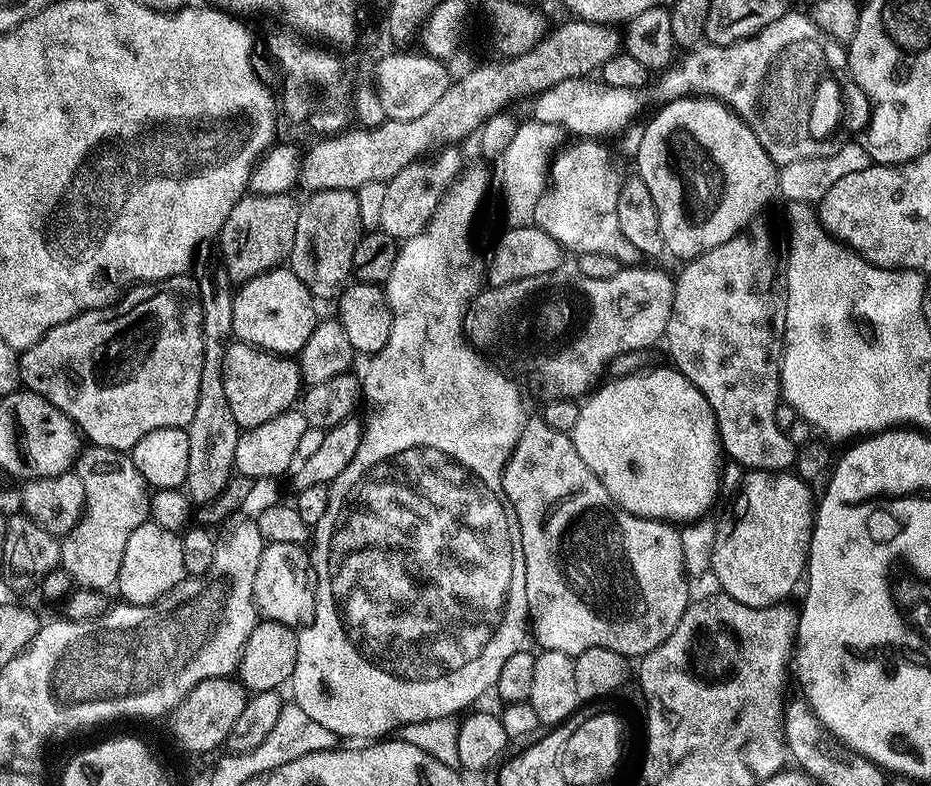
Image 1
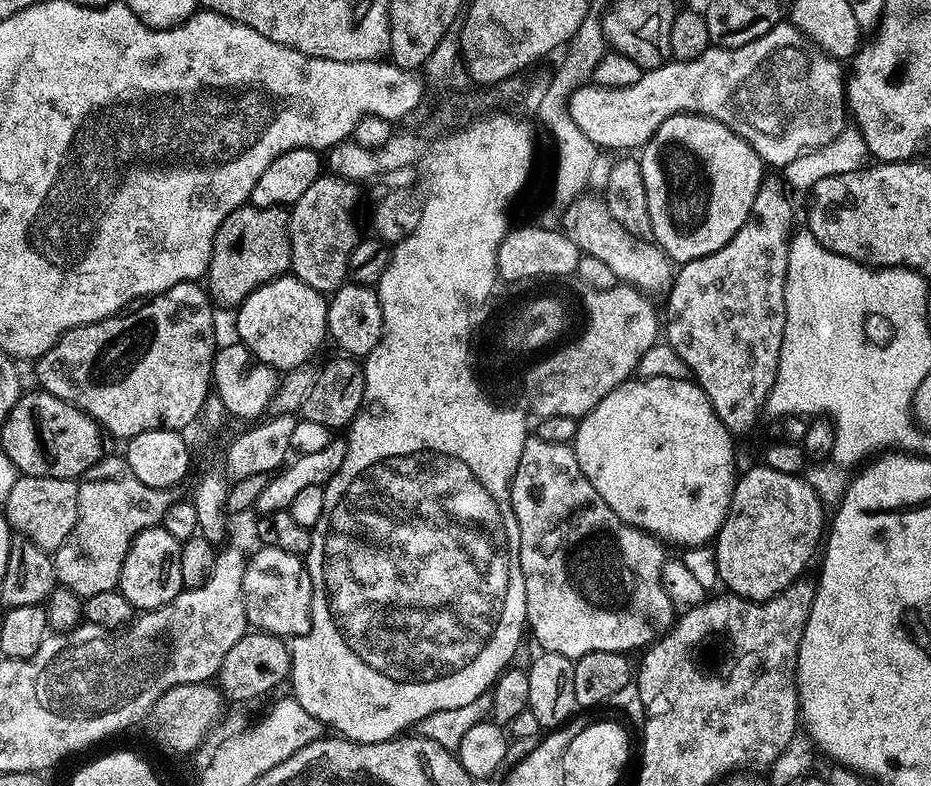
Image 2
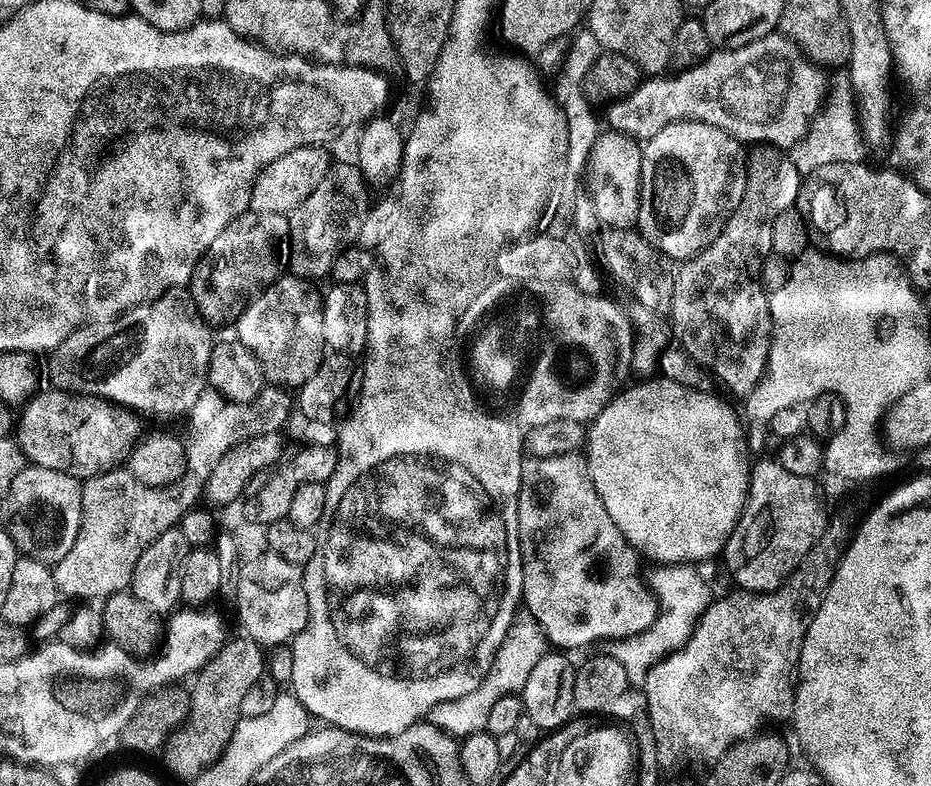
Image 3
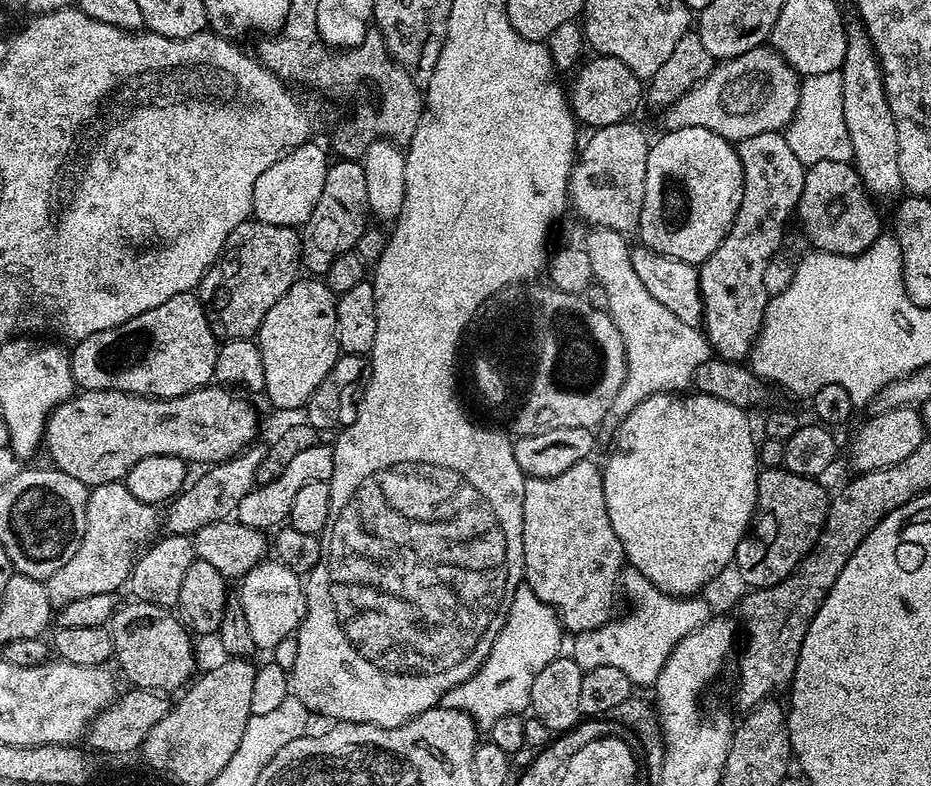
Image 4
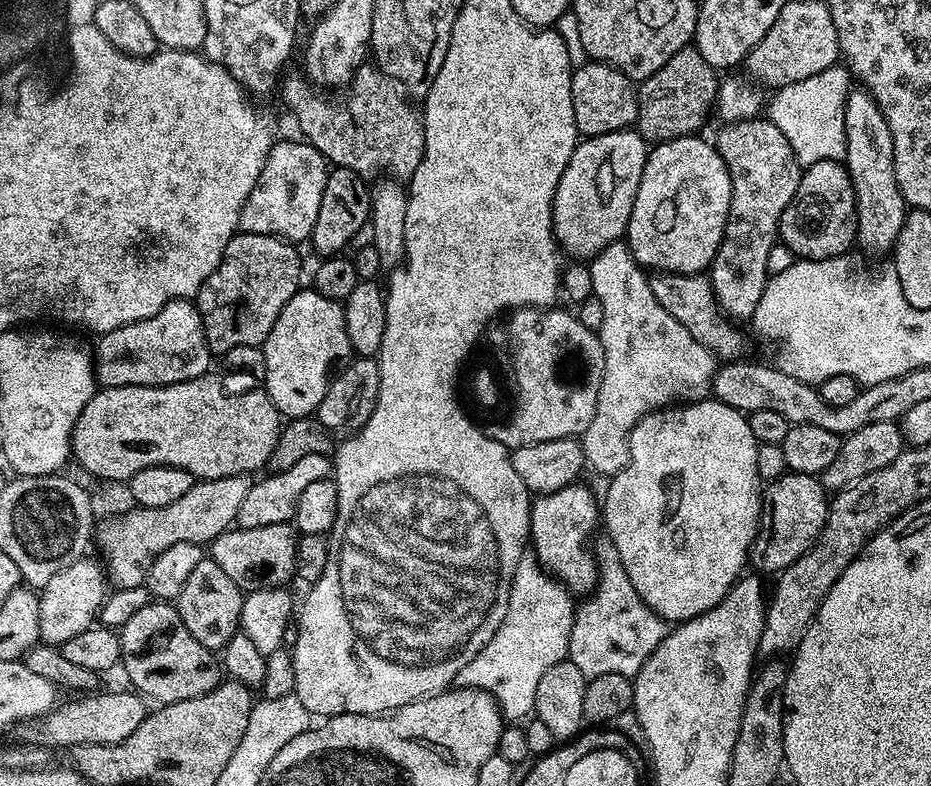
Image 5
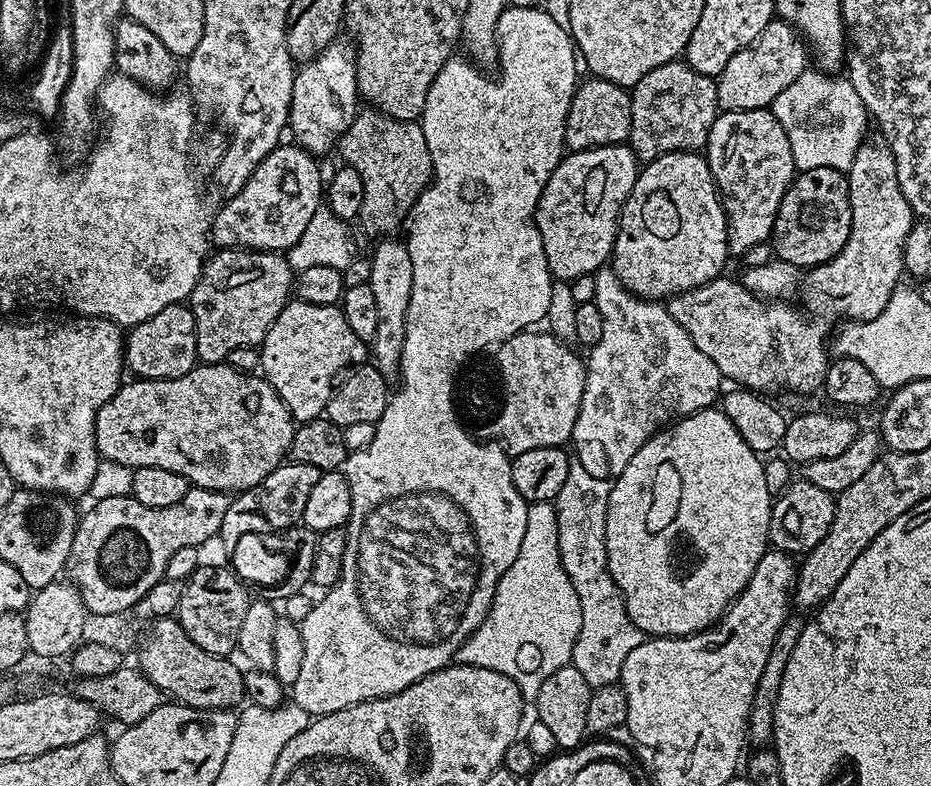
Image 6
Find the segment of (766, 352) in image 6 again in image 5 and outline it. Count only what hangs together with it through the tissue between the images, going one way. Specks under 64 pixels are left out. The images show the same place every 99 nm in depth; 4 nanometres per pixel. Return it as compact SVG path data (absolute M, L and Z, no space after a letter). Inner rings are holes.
M856 86L848 93L846 102L846 134L848 145L843 163L852 179L856 195L856 240L872 252L884 252L906 228L904 195L896 181L894 170L894 142L886 118L863 87ZM656 272L650 279L650 290L654 290L654 298L663 306L702 346L712 351L713 356L721 361L735 361L744 348L744 336L739 332L737 325L721 312L716 296L712 293L709 277L704 274L683 276L677 272Z

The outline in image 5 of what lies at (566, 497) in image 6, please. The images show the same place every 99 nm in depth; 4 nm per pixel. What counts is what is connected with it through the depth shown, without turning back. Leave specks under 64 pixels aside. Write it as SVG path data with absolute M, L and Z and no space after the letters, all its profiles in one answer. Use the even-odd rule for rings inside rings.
M601 540L601 544L597 543L594 548L598 583L585 599L589 600L575 609L567 659L572 660L588 680L598 678L598 674L622 674L634 678L642 670L646 658L650 658L650 654L654 654L654 650L658 650L660 643L666 639L670 624L642 602L611 540Z

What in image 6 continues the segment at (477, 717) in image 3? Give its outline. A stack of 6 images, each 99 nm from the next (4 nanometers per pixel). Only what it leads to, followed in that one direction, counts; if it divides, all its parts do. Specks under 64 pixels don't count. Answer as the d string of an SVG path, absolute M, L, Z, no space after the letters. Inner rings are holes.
M555 503L529 504L522 548L514 564L502 574L485 620L461 644L455 659L461 664L482 666L498 670L498 674L506 674L518 686L525 701L532 702L535 701L538 690L542 690L542 682L546 682L554 670L562 670L571 665L578 630L582 630L582 606L578 606L578 594L574 594L574 586L570 586L570 578L562 566Z

